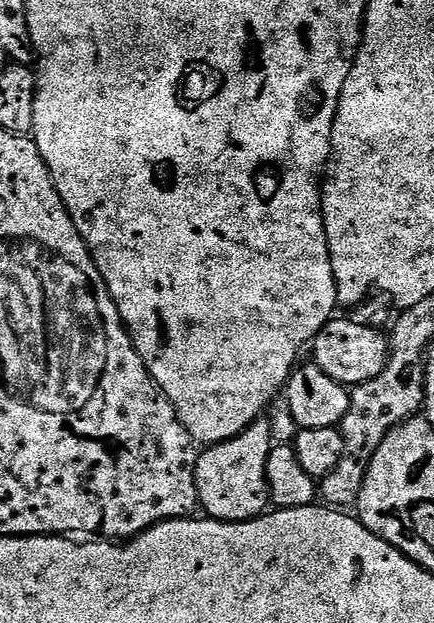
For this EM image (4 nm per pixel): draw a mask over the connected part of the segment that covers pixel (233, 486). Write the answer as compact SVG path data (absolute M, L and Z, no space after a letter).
M259 417L241 434L225 443L210 445L196 457L195 485L200 507L210 519L239 524L255 520L270 507L267 464L275 438L268 418Z

